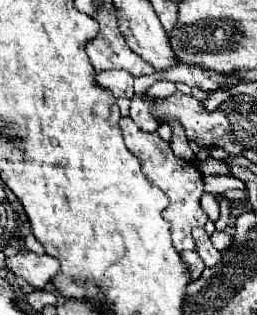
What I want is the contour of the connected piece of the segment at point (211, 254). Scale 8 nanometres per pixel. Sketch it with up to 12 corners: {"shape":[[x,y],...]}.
{"shape":[[194,228],[196,252],[206,266],[220,262],[220,252],[204,228]]}

